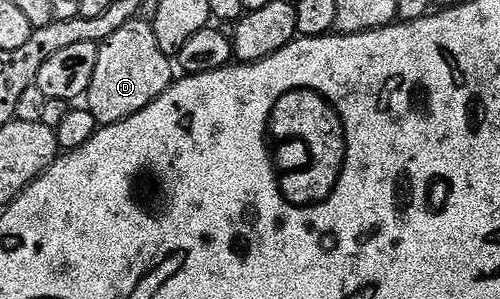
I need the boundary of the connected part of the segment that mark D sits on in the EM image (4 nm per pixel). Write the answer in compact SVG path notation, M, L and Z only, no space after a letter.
M141 17L131 19L118 33L110 33L105 43L99 44L98 65L94 65L94 81L86 96L86 110L94 116L97 124L107 125L134 117L146 105L150 105L166 89L172 86L174 63L158 45L154 29Z

